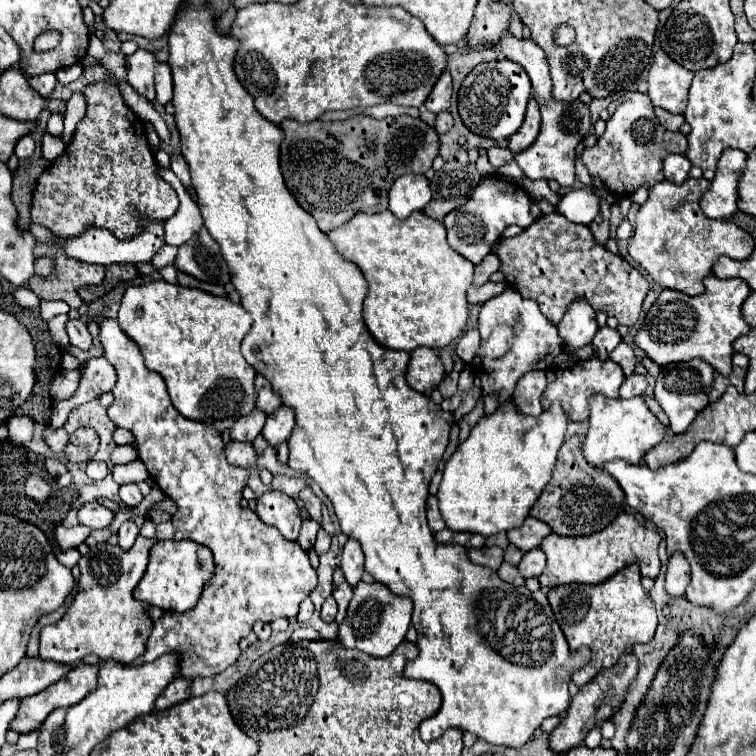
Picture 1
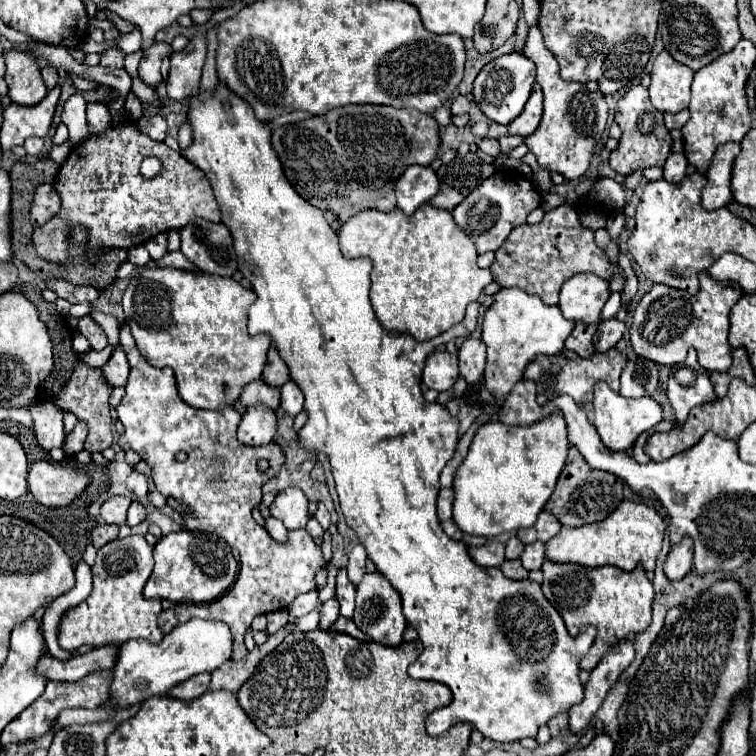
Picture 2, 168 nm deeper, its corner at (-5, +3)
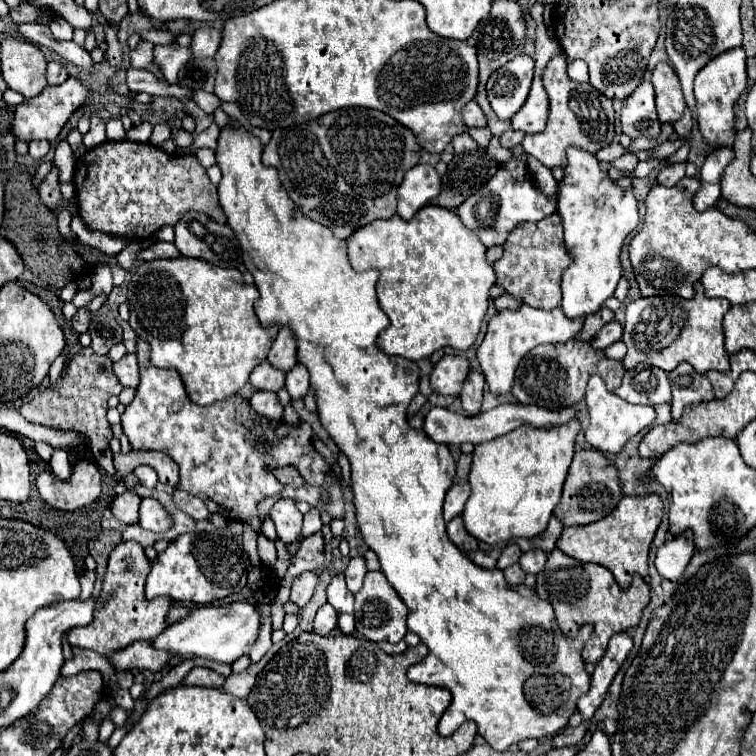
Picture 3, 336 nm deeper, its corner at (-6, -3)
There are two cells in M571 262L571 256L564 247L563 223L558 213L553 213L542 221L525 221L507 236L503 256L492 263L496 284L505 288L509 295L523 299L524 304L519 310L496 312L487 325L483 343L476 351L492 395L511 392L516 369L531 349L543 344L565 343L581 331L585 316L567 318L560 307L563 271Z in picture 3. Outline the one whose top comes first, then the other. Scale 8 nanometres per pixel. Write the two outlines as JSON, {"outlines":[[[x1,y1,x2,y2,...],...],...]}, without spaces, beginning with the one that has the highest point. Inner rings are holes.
{"outlines":[[[553,213,542,221,519,224,507,236,501,259,492,263,496,284,505,288,506,293,520,297,524,304,539,309,560,307,563,271,572,262,564,247,563,223,558,213]],[[523,304,519,310,505,309,496,312,487,325,483,343,476,351,485,382,492,395,511,392,516,369,531,349,538,345,565,343,569,339,574,339,581,331,584,322,585,316,576,319,567,318,561,307,539,309]]]}

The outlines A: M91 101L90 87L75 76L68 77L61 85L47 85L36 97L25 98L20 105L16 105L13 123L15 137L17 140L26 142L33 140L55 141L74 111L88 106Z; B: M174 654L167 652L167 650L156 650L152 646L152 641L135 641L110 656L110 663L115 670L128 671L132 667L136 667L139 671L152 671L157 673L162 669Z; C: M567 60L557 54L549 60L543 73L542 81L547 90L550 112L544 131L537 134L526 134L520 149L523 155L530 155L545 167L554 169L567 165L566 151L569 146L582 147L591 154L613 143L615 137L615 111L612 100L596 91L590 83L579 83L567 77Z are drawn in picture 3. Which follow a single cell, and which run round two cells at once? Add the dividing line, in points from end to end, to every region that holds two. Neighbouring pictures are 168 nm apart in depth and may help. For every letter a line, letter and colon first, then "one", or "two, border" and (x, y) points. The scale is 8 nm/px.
A: one
B: one
C: one

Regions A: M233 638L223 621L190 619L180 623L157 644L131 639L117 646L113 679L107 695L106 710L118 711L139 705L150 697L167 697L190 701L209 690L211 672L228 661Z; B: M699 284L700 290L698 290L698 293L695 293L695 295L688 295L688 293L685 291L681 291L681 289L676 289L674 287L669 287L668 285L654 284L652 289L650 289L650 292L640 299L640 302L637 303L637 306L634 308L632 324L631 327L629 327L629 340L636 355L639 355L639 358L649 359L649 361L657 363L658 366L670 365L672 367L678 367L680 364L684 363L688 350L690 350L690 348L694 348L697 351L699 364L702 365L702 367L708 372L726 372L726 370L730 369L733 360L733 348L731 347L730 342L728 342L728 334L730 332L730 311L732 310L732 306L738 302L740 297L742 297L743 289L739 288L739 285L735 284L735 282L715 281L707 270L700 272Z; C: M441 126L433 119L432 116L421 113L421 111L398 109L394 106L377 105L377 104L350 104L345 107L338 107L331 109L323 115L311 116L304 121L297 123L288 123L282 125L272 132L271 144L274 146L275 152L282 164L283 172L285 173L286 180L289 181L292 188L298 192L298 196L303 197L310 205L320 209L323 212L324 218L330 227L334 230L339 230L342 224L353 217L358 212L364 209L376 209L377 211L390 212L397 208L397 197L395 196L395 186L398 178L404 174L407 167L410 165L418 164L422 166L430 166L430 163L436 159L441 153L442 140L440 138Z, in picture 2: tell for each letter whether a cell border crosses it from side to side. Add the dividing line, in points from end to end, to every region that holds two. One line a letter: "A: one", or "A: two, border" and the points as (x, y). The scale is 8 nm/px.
A: two, border (210, 673), (205, 671), (189, 676), (175, 684), (168, 691), (168, 695)
B: one
C: one

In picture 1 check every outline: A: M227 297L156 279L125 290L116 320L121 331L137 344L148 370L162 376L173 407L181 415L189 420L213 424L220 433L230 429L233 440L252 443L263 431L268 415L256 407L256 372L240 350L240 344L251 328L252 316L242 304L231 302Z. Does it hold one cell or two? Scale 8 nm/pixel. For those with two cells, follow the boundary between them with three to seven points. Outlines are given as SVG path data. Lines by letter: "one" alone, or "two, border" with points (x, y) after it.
A: two, border (256, 407), (242, 415), (230, 429)

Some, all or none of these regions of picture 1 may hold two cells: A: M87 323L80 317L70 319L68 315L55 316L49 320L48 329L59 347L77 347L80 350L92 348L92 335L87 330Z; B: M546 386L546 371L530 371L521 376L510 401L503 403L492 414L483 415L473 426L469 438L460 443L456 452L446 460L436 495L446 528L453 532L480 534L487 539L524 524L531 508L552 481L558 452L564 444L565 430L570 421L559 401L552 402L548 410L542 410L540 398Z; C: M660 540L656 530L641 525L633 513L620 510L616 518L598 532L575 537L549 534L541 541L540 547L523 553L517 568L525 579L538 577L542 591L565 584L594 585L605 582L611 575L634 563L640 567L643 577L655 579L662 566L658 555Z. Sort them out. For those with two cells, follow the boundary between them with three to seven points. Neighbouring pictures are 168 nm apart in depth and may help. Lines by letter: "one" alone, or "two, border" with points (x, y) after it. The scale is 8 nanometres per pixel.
A: two, border (69, 318), (65, 324), (65, 331), (71, 345)
B: two, border (510, 400), (516, 409), (529, 415), (536, 415), (542, 410)
C: two, border (540, 546), (545, 556), (545, 564), (543, 571), (537, 576)

